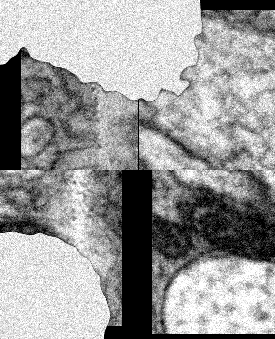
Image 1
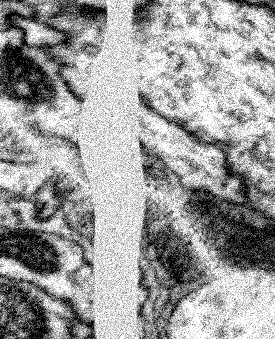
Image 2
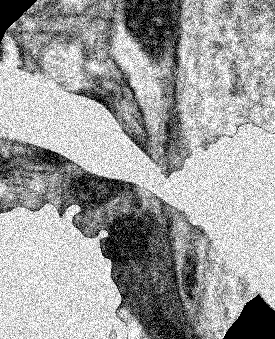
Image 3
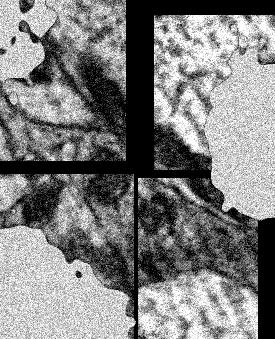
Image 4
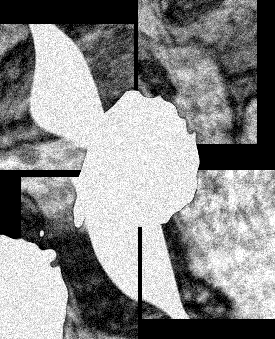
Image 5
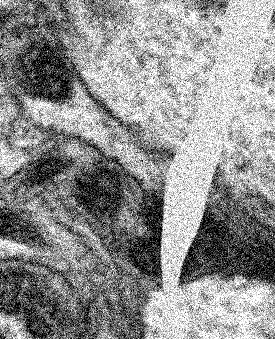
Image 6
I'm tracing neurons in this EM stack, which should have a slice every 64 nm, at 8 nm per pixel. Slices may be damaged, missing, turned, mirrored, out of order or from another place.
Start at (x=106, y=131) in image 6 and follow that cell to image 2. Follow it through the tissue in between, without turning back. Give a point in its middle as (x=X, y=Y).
(x=19, y=83)

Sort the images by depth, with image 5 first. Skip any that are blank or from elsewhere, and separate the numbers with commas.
5, 4, 3, 6, 2, 1

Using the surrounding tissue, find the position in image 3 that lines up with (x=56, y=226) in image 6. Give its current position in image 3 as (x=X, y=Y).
(x=39, y=195)

